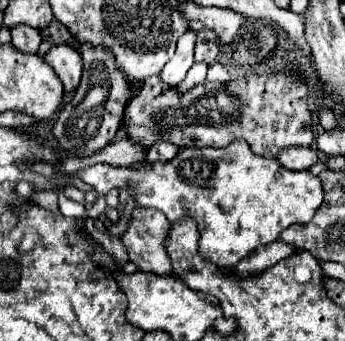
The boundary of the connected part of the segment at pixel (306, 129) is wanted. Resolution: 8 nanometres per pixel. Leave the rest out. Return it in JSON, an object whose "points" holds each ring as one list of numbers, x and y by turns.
{"points":[[291,70,279,74,257,74,247,72,239,80,231,80,229,84,213,84,203,80,201,84,189,88,187,92,177,92,175,86,165,84,159,76,151,76,141,86,141,108,127,108,125,122,123,122,125,134,133,144,139,144,141,148,149,150,155,140,167,140,175,144,177,148,223,148,235,138,245,140,251,150,265,158,275,158,281,148,287,146,311,146,313,142,313,124,311,124,311,112,307,108,307,84,299,78,293,78]]}

